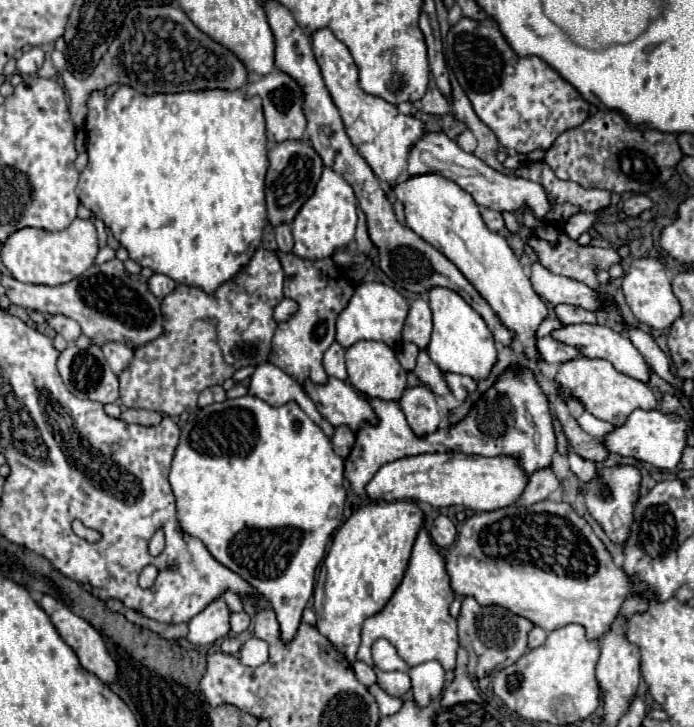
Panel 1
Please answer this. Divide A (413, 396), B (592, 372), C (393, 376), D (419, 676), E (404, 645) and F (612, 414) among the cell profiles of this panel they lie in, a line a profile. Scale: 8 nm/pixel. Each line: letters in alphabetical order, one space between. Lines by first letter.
A
B F
C
D
E

